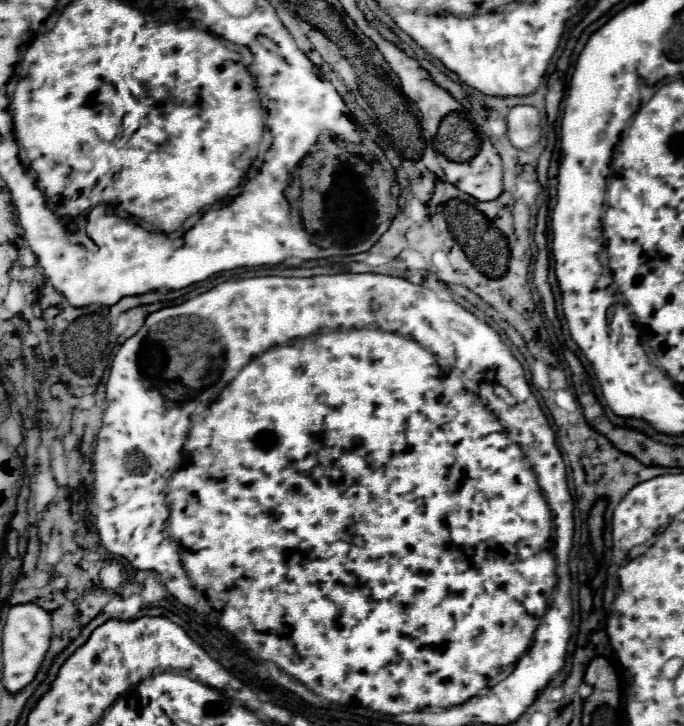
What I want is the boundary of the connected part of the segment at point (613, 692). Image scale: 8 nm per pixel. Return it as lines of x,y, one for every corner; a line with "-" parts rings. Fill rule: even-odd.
602,656
594,658
588,668
584,682
592,686
592,694
586,698
584,706
620,706
620,686
614,668

